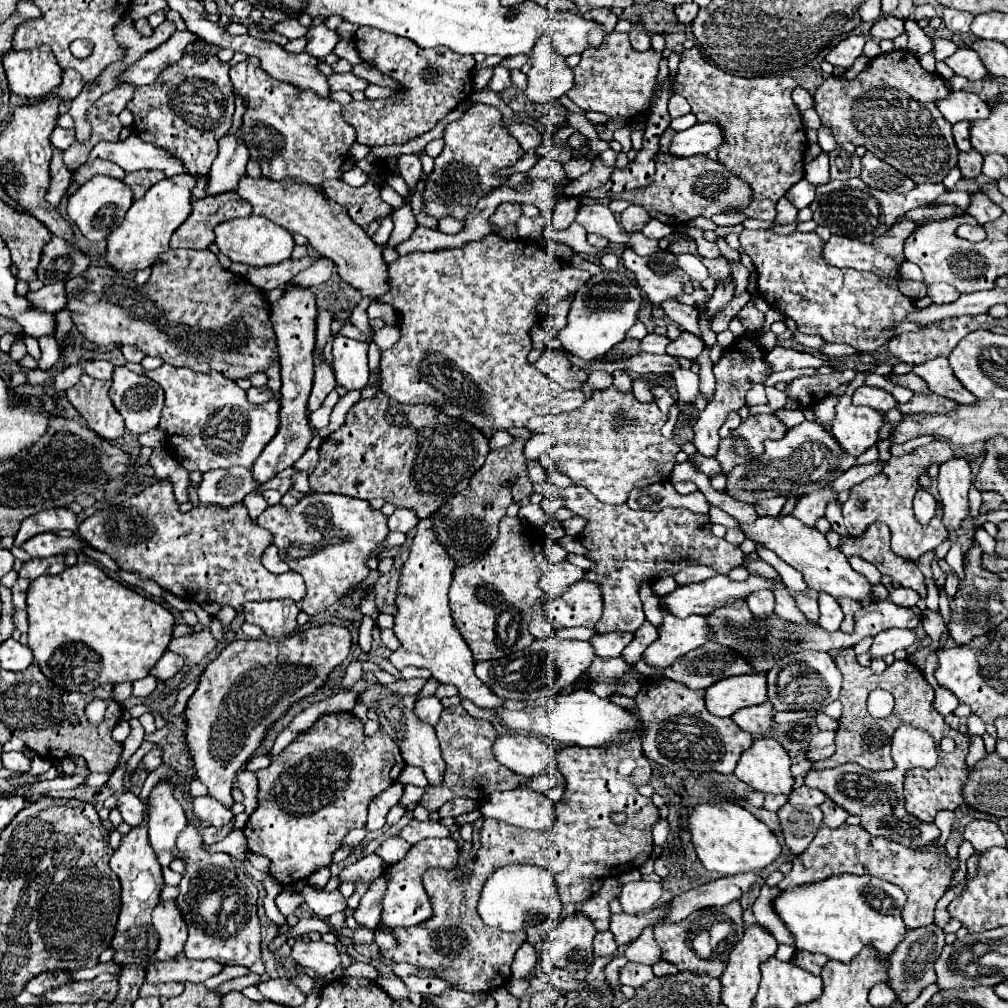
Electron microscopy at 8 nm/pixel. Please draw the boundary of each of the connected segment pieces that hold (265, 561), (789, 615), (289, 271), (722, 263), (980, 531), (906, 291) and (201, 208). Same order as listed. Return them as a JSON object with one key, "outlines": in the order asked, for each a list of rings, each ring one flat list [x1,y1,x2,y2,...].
{"outlines":[[[273,544,266,548,262,555,261,561,264,567,274,574,282,574,290,570,287,563,282,561,282,559,279,557,278,549]],[[778,585,774,589,774,597,776,597,776,615,780,619,794,623,794,625,814,625,812,621,806,621,806,617,802,617,802,611,794,605,794,599,790,597,788,589]],[[306,255,302,259,286,259,286,261,280,261,278,265,268,265,268,267,262,267,262,269,250,267,248,273,246,273,246,279,254,287,258,287,262,291,270,291,270,289,286,285,294,275,308,269,318,259,320,259,320,255,312,255,312,257]],[[702,257,702,263,708,267,708,271,714,279,722,279,722,277,730,275,730,263,726,257,718,257,718,259,704,259]],[[982,526,976,528,975,530,976,540,979,543,983,552,987,553,990,556,996,555,995,552,995,539,990,536]],[[901,279,898,289,903,295,914,300,927,295,926,284,919,281]],[[226,191,214,197,194,199,192,213,186,225,178,227,178,233,170,239,170,247,206,249,214,241,214,227,234,217,248,217,252,213,250,203,242,201,236,191]]]}

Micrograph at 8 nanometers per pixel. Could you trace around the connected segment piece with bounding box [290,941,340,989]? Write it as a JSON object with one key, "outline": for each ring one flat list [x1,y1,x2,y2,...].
{"outline":[[296,941,292,947,292,961,302,969,308,967,316,972,315,988,320,989,323,982,321,975,326,975,330,971,334,971,340,963,340,953,336,949,336,945,328,945,324,941]]}

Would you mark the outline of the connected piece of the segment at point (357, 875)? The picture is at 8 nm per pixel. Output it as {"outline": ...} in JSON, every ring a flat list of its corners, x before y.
{"outline":[[372,853,372,855,366,855,364,859,356,861,354,865,346,865,346,867,340,871,338,879,340,879,342,883,344,883,344,881,352,881,352,883,362,881,362,883,370,885,370,881,374,881,374,877,378,877,384,869,386,869,386,863,384,863,376,853]]}

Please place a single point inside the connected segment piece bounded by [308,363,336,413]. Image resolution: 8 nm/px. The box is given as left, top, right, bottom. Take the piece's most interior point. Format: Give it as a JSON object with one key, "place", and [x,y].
{"place":[324,382]}

